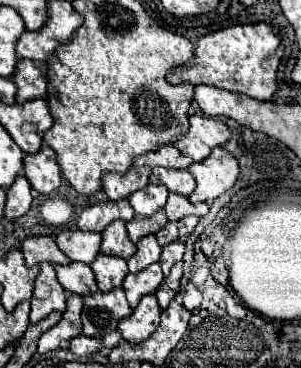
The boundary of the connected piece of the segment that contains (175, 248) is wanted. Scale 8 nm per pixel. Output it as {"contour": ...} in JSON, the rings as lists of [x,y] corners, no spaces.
{"contour":[[[171,242],[171,244],[163,246],[163,254],[161,254],[161,262],[159,264],[161,264],[165,276],[169,274],[173,264],[183,260],[183,254],[185,254],[185,244],[183,242]]]}

